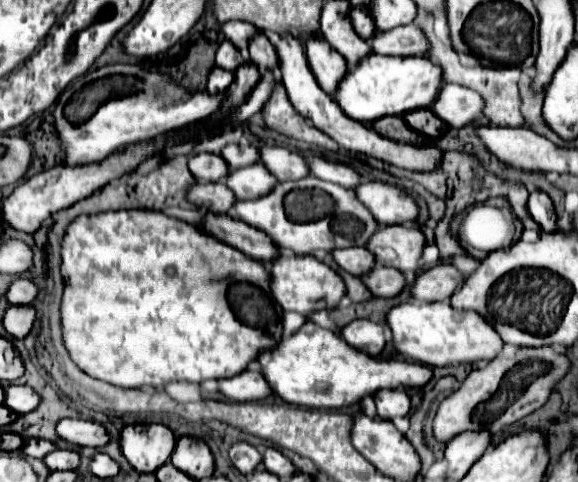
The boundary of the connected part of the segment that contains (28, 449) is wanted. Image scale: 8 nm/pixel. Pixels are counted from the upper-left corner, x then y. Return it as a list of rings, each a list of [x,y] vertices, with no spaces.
[[[28,439],[28,441],[24,441],[24,445],[18,451],[24,457],[38,457],[38,459],[42,459],[42,455],[50,453],[52,449],[54,449],[54,445],[50,441],[46,441],[46,439]]]

